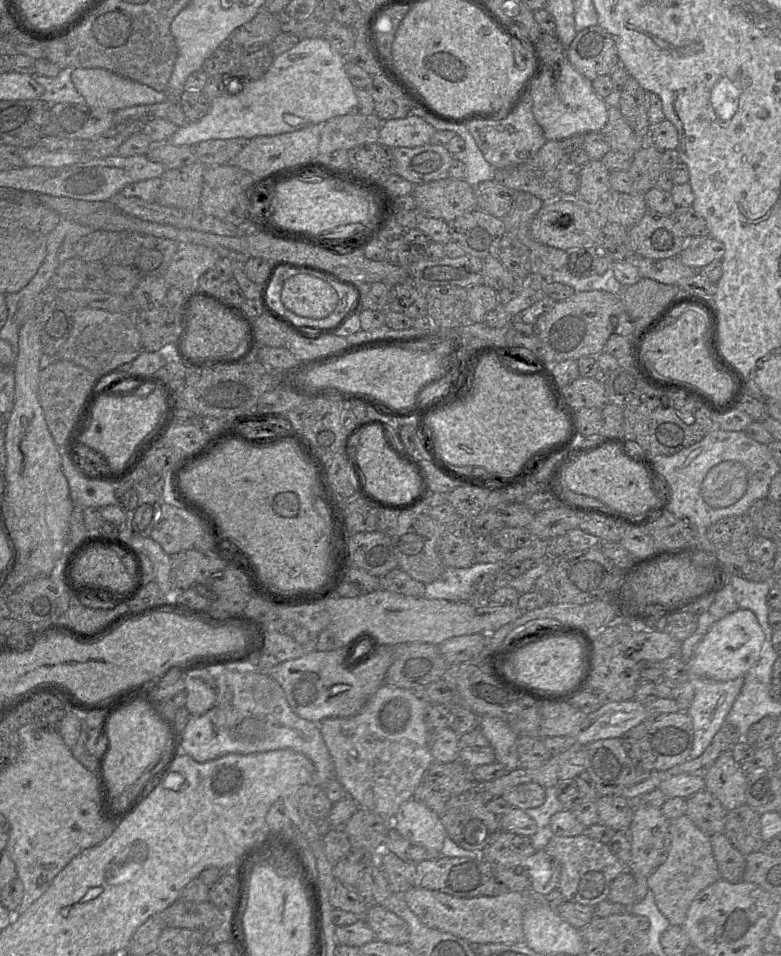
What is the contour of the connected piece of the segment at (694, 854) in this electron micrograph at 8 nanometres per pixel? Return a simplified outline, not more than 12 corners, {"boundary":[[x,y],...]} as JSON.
{"boundary":[[670,820],[670,849],[647,877],[655,904],[682,927],[720,879],[711,835]]}

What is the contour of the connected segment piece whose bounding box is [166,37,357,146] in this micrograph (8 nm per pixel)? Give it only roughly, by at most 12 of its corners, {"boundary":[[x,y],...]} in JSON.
{"boundary":[[324,37],[211,100],[166,142],[273,136],[350,113],[357,89]]}

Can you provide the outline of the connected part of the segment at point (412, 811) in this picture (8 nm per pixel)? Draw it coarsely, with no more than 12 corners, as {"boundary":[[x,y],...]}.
{"boundary":[[410,799],[392,827],[411,844],[441,852],[441,817]]}

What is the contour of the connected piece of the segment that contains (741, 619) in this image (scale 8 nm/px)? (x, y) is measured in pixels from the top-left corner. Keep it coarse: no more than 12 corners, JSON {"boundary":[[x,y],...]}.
{"boundary":[[738,608],[714,623],[687,661],[690,674],[743,677],[765,634]]}

